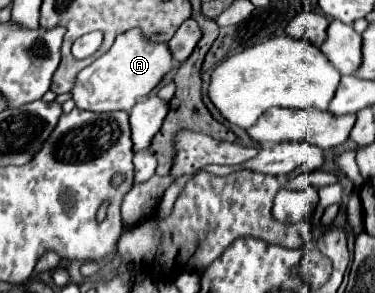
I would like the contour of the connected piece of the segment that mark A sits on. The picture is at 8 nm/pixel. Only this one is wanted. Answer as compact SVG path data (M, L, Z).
M129 29L115 39L105 55L95 59L77 75L77 83L71 95L79 109L97 113L131 111L141 97L147 97L161 83L171 67L173 55L167 43L153 43L143 35L141 29Z

